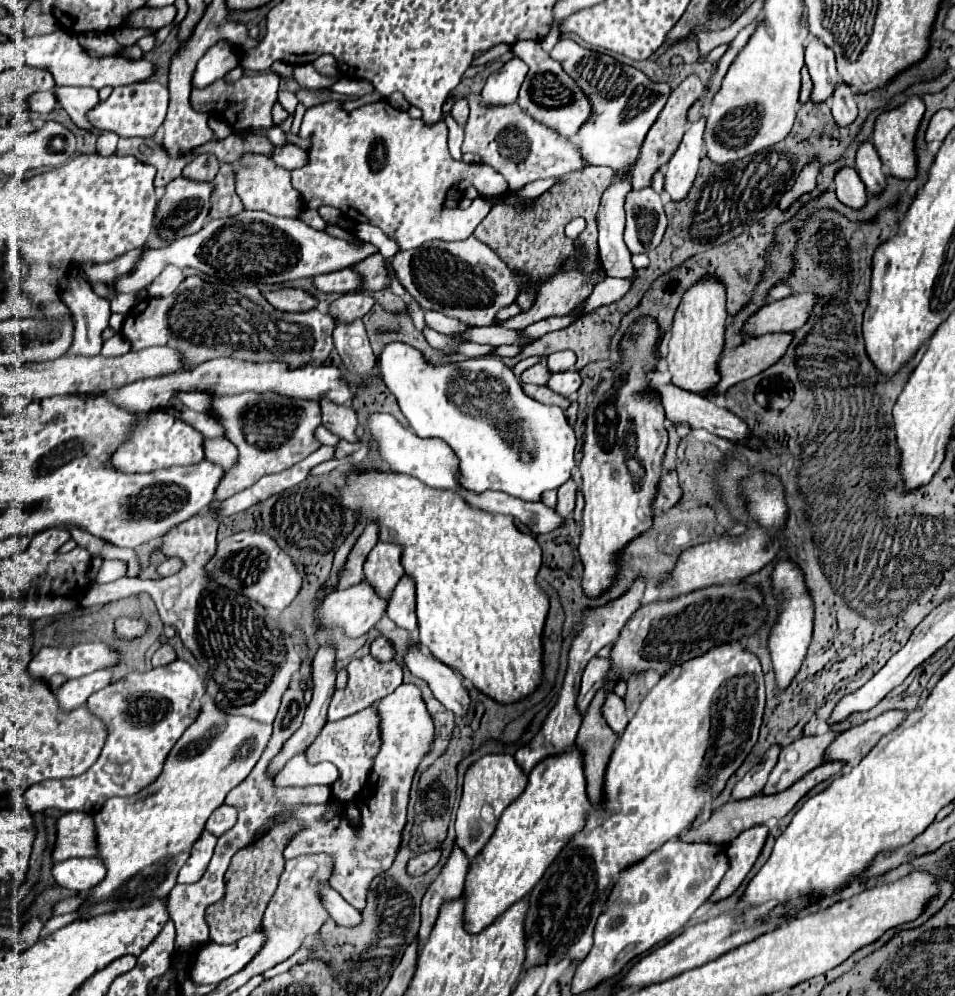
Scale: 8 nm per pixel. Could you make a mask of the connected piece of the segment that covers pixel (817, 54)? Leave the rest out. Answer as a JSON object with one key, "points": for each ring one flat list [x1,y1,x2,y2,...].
{"points":[[810,37,806,45,806,65,814,81,814,89,810,95,812,101,826,101,840,81,834,51,828,45,822,45,818,37]]}

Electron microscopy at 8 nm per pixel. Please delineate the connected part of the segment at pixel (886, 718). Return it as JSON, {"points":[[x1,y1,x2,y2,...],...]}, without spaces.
{"points":[[886,711,876,719,870,719,858,727,844,731,834,743,826,749,826,761,844,761,848,767,854,767,862,761,862,757,894,727,902,725,906,719,906,711]]}

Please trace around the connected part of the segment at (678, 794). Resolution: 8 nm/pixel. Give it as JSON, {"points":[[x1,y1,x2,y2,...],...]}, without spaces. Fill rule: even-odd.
{"points":[[730,641,730,643,714,645,714,649,708,649,706,655,694,657,694,659,682,663,682,665,676,665,666,675,660,677,660,681,652,687,652,691,642,699,636,715,632,717,632,721,628,723,628,727,624,729,624,733,620,735,620,739,618,739,618,743,614,747,612,759,610,759,608,769,606,769,606,779,604,779,606,805,602,805,600,809,594,809,588,815,584,829,570,839,570,843,562,849,562,853,558,855,558,859,550,865,550,869,546,871,546,875,542,877,542,881,530,891,530,909,528,909,526,923,524,923,526,925,526,963,524,963,524,969,532,967,532,965,538,965,538,963,560,961,564,957,570,957,572,961,580,963,588,955,588,951,592,947,592,931,594,931,596,919,598,919,598,915,602,911,604,899,608,897,612,885,618,879,618,873,626,865,632,865,634,861,644,859,648,853,652,853,654,849,658,849,666,841,676,839,680,833,684,833,694,823,694,819,700,815,700,811,702,811,704,803,708,801,708,797,714,797,716,793,720,793,724,789,728,777,742,765,742,761,750,753,752,745,758,739,758,729,760,729,760,723,762,723,762,713,764,713,764,673,762,673,762,667,760,667,760,659,752,651,748,651,742,641],[716,749,718,749,718,759,708,759,708,753,716,751]]}

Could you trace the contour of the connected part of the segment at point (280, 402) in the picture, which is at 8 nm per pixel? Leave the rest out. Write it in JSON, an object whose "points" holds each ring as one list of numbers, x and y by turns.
{"points":[[242,393,242,395,232,395,232,397,214,397,214,415,222,421,226,427,226,439,230,439,238,447,238,465,220,481,214,499,224,501,250,485,254,485,260,477,270,475,270,473,280,473,284,469,290,469,298,461,306,459,310,453,314,453,320,443,314,439,314,429,320,425,320,405,314,401,292,401,274,393]]}

